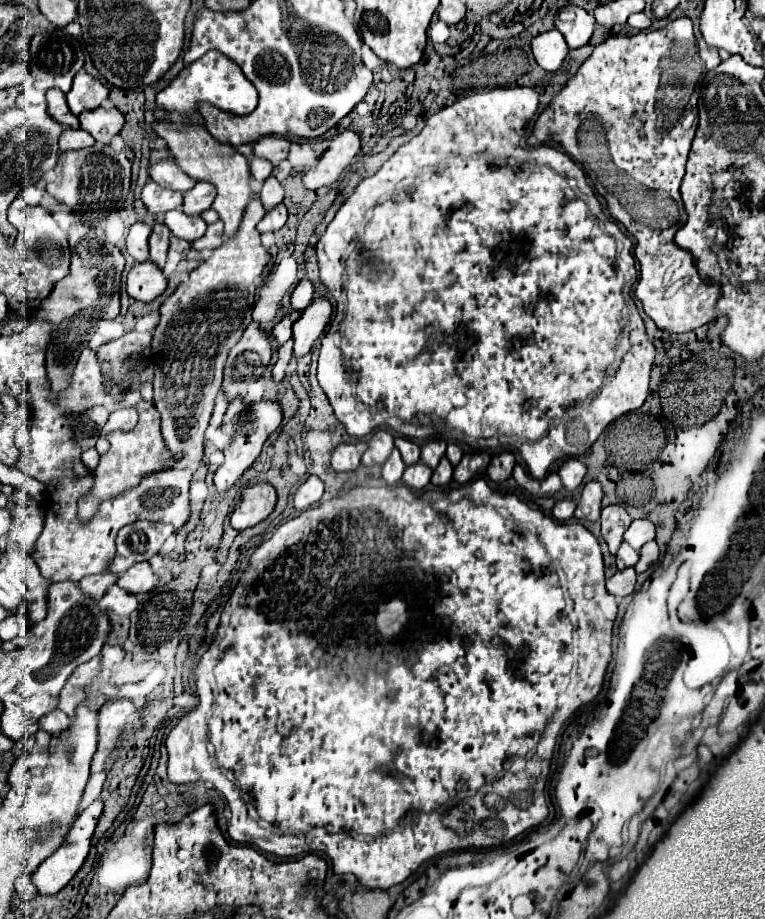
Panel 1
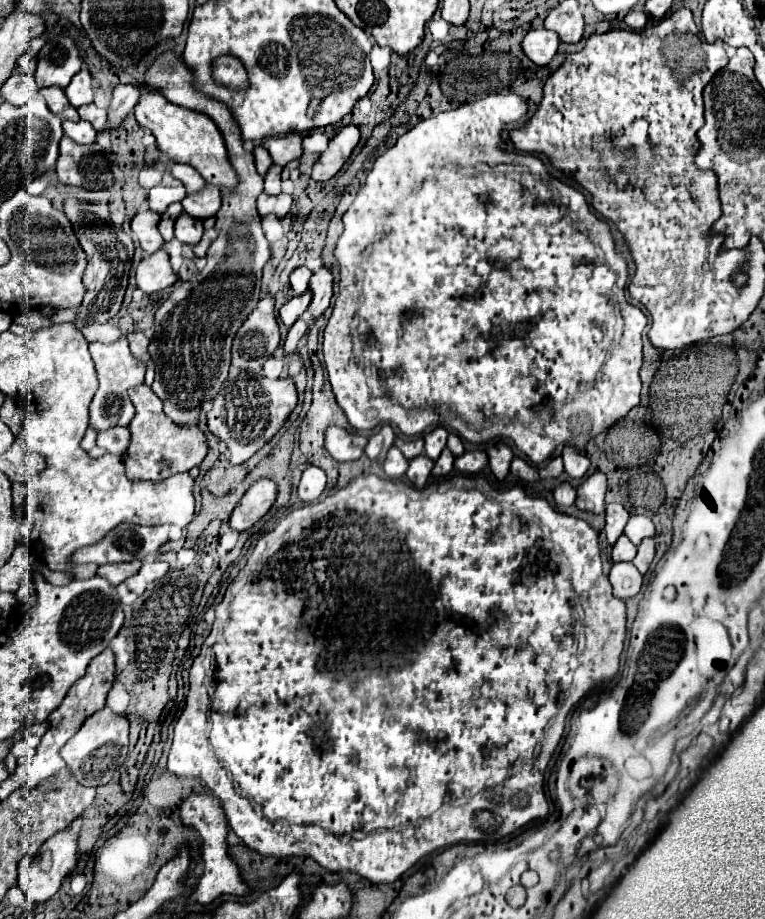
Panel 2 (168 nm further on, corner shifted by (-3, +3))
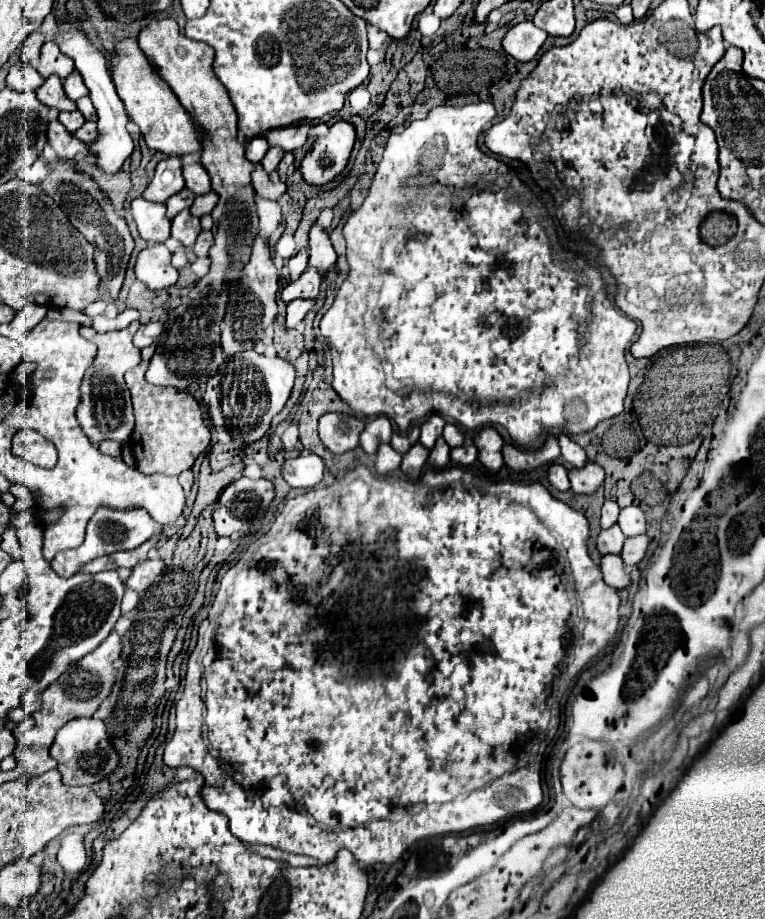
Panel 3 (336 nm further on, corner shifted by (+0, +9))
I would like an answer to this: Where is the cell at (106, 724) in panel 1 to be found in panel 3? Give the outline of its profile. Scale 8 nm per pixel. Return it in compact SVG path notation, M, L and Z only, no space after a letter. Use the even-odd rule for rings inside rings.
M89 717L89 719L75 719L67 725L63 725L55 741L51 745L51 757L59 763L57 769L63 777L65 785L93 785L101 779L105 779L117 765L119 765L119 755L111 747L107 739L107 727L101 719Z

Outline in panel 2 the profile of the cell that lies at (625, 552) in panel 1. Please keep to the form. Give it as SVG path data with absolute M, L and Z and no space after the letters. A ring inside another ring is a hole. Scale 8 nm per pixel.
M622 535L616 545L612 547L612 561L632 561L636 557L636 547L634 543L630 543L630 539L626 535Z

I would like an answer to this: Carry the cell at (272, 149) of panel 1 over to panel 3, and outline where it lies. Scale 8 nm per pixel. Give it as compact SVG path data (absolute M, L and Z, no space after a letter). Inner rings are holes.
M307 121L295 123L291 127L279 127L279 129L267 133L267 141L269 141L269 145L279 145L285 151L293 151L293 149L299 149L305 145L309 127L311 125Z

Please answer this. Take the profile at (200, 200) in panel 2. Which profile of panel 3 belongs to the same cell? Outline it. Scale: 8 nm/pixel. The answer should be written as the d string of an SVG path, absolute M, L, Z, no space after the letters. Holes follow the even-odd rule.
M209 191L207 195L199 195L199 197L195 199L193 207L191 207L191 213L193 213L195 217L203 217L203 215L207 215L207 213L211 213L211 211L215 209L215 203L217 203L215 191Z

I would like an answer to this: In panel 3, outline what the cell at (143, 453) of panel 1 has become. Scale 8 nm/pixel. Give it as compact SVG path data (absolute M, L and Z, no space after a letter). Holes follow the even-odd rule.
M139 363L135 369L125 373L127 387L131 391L135 407L135 431L129 439L129 447L135 455L137 469L145 475L163 473L163 475L181 475L191 469L195 459L207 449L211 433L203 421L197 399L187 389L161 387L145 381L147 363Z

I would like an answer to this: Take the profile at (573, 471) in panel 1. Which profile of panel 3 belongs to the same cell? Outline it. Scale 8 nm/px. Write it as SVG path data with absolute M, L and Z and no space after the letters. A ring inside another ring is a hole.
M565 433L559 435L559 445L561 445L561 455L565 461L569 461L573 467L583 467L587 463L587 455L581 445L571 441Z

